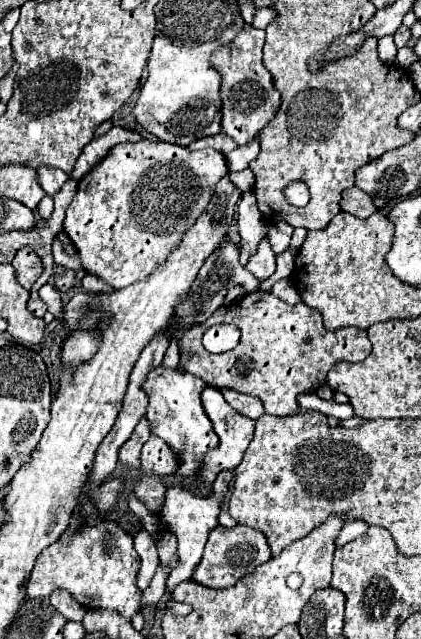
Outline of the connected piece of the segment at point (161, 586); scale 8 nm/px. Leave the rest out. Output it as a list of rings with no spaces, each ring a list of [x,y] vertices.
[[[159,565],[151,585],[143,591],[143,603],[141,603],[143,607],[151,605],[151,603],[157,603],[165,595],[165,581],[167,581],[167,577],[169,577],[169,571],[163,565]]]

